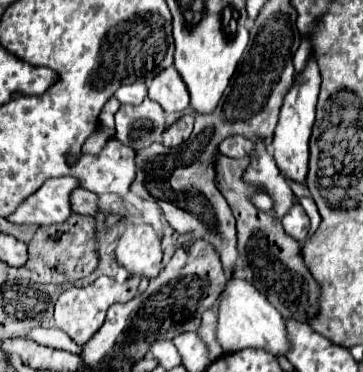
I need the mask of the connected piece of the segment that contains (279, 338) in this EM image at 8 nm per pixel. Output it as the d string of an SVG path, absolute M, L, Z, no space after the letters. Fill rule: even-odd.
M237 275L227 277L223 297L219 303L219 319L215 335L217 343L225 353L257 347L273 355L285 355L285 351L289 349L283 317L277 313L277 309L273 309L273 305L269 305L269 301L265 301L263 293L257 293L257 289L253 289L253 283L239 279Z

